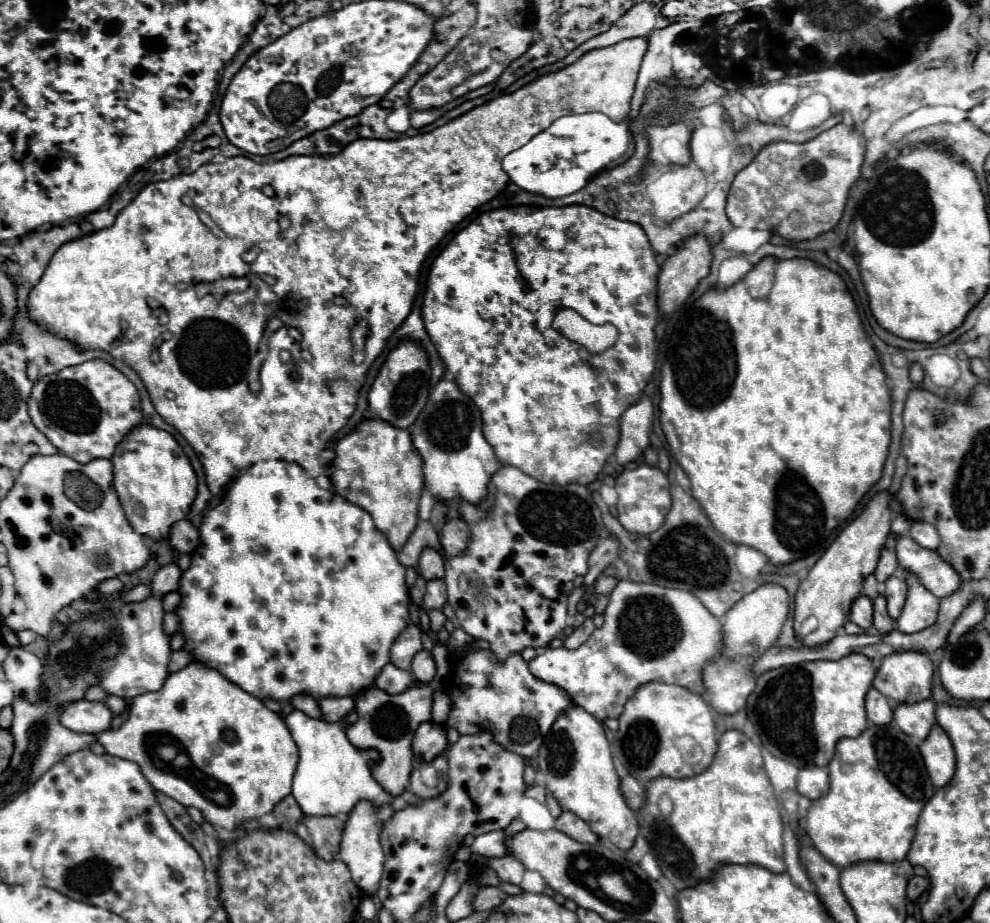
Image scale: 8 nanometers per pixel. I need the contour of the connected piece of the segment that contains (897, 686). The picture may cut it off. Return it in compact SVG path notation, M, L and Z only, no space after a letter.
M897 652L883 660L873 686L893 704L915 704L931 698L933 664L923 652Z

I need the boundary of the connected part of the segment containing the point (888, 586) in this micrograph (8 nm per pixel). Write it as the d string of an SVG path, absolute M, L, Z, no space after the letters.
M891 576L885 582L885 598L887 598L887 612L889 612L889 616L893 620L897 620L901 610L903 610L903 602L907 598L907 582Z

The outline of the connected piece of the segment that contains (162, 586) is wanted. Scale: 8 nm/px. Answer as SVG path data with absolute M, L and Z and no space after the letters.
M169 564L159 568L159 572L155 574L153 582L151 582L151 590L153 592L173 592L179 590L179 578L181 578L181 568L177 564Z

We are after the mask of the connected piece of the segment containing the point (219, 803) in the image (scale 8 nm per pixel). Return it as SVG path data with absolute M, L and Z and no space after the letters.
M191 662L179 672L169 674L163 688L133 698L129 718L119 730L95 734L107 754L139 764L151 786L183 806L199 808L215 828L239 830L269 814L279 800L291 794L291 780L297 768L297 746L283 718L269 710L259 698L229 682L217 670Z

